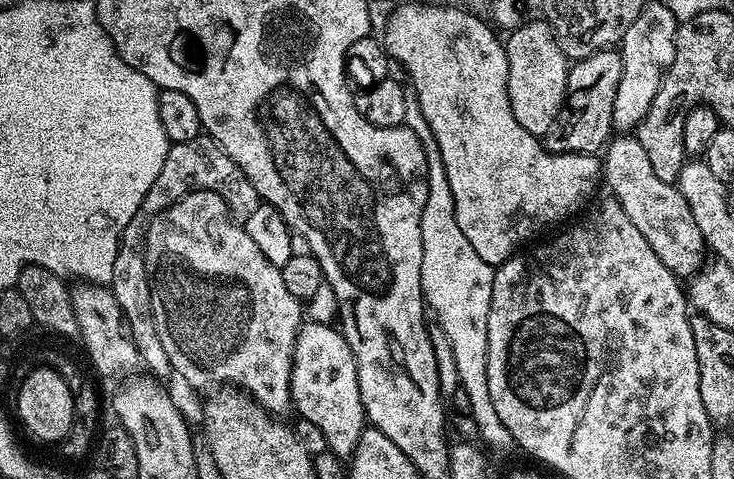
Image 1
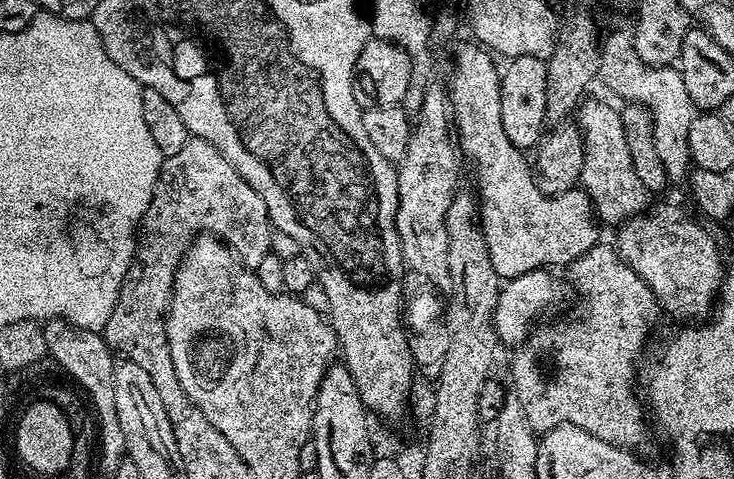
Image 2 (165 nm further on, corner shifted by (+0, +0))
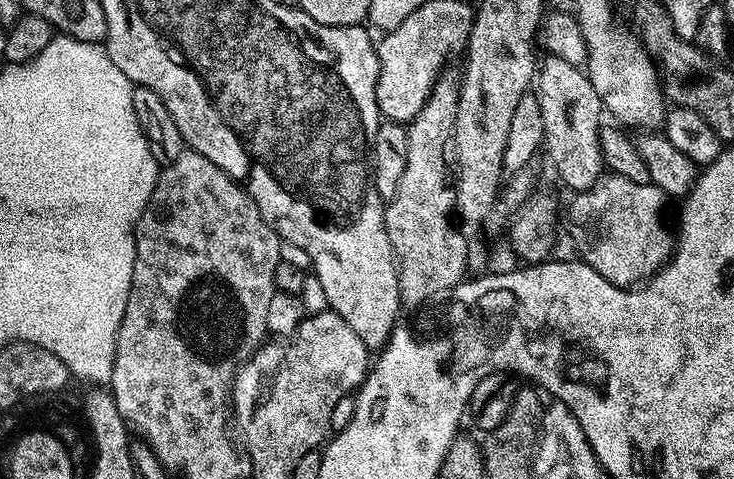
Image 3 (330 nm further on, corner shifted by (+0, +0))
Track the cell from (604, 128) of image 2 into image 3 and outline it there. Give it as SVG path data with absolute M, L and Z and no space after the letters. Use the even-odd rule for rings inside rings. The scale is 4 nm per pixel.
M545 55L543 59L544 65L542 65L541 68L539 65L538 75L534 80L534 94L538 98L538 106L542 108L542 126L544 127L544 143L542 148L545 153L548 151L548 160L556 167L556 172L560 175L561 182L564 183L566 187L572 188L571 191L573 193L585 192L588 188L595 188L597 182L600 181L602 173L605 171L604 159L600 157L600 130L602 127L600 112L602 116L602 105L598 94L594 90L594 86L588 80L587 75L585 75L577 65L571 64L570 62L562 62L562 58L558 58L557 56Z

